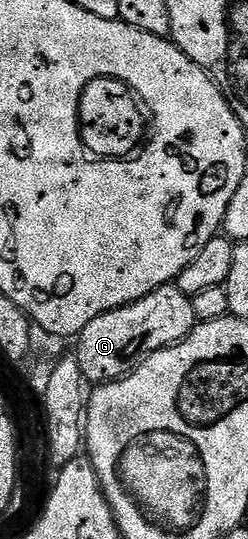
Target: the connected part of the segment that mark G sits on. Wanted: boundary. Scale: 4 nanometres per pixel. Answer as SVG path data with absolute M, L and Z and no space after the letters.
M175 283L162 285L157 291L145 295L133 303L122 305L113 311L105 311L105 315L97 315L97 319L93 319L93 323L89 323L89 327L82 329L77 338L77 344L79 344L77 356L84 382L106 383L127 376L140 361L145 360L149 355L170 345L175 345L178 341L184 341L194 331L196 324L191 299L185 296Z

